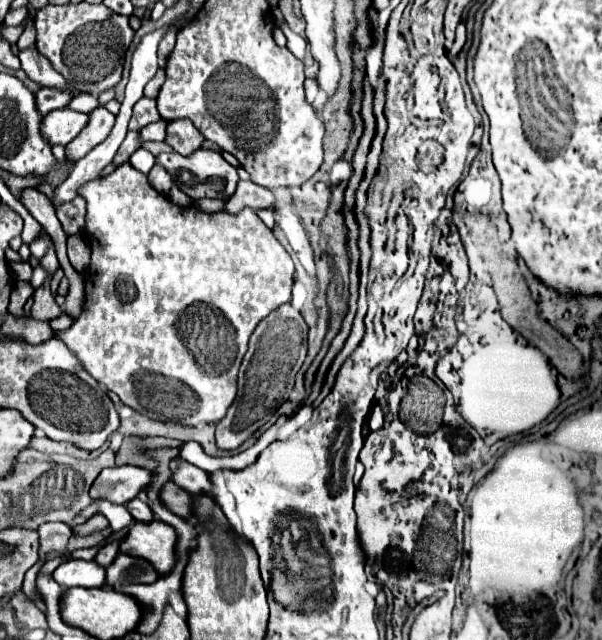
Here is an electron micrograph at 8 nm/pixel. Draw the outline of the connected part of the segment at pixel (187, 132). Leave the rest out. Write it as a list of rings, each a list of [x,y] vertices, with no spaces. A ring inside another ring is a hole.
[[[179,118],[179,120],[169,120],[167,122],[167,138],[165,142],[179,154],[189,156],[191,152],[195,152],[201,142],[203,142],[203,134],[191,124],[191,120],[187,118]]]

